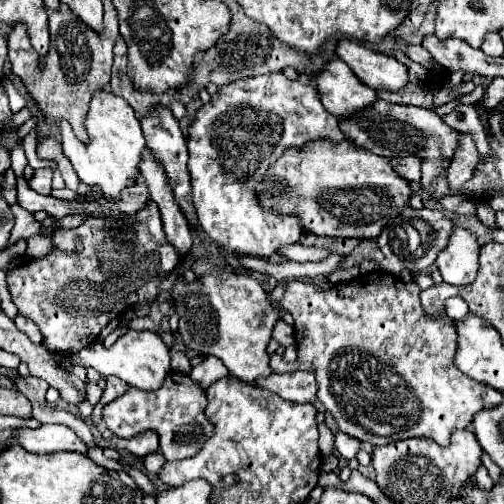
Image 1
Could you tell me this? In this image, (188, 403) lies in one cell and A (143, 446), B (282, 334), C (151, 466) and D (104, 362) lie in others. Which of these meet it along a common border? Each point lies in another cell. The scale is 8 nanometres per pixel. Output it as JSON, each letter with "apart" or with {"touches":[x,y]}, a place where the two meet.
{"A":{"touches":[139,434]},"B":"apart","C":{"touches":[162,454]},"D":{"touches":[151,390]}}

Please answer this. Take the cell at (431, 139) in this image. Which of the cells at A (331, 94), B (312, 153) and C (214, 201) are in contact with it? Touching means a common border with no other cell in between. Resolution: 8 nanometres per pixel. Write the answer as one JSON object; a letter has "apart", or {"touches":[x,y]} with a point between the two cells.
{"A":{"touches":[359,111]},"B":{"touches":[368,149]},"C":{"touches":[343,131]}}

